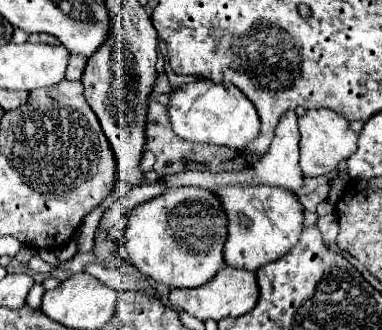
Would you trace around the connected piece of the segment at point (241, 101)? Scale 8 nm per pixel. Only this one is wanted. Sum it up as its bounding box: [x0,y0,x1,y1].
[167,79,261,151]

